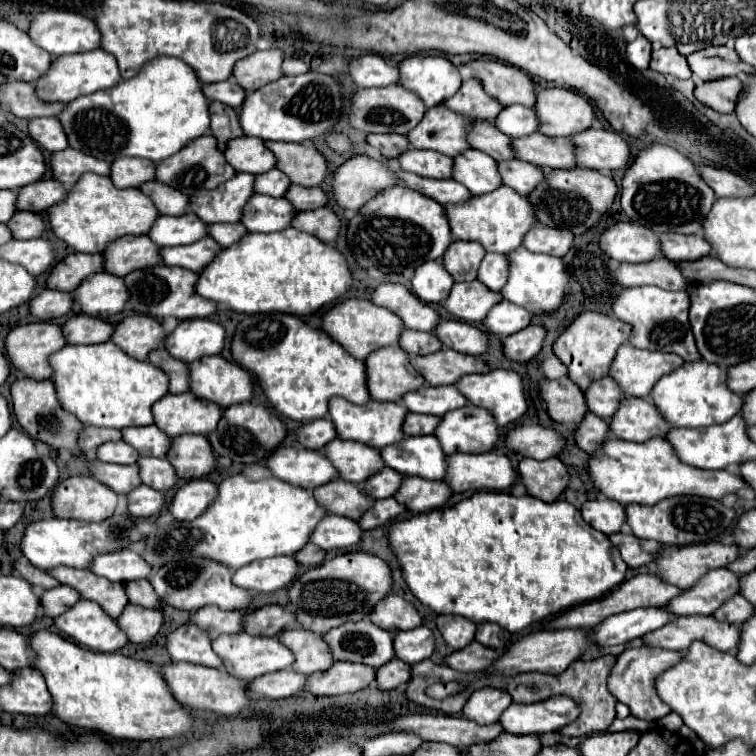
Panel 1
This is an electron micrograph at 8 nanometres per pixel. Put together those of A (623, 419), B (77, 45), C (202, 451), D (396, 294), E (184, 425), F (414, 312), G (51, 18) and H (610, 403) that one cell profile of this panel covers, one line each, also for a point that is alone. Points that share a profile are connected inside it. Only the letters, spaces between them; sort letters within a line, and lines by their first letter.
A
B G
C
D F
E
H

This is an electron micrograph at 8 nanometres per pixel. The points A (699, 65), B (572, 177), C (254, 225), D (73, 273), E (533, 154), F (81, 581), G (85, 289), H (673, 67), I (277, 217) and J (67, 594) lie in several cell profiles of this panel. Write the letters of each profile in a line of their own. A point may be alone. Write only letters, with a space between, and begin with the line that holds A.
A
B
C I
D
E
F
G
H
J

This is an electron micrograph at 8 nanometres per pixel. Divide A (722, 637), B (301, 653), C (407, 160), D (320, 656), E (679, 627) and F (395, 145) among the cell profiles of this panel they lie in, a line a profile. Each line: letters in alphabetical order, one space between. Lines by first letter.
A E
B D
C
F

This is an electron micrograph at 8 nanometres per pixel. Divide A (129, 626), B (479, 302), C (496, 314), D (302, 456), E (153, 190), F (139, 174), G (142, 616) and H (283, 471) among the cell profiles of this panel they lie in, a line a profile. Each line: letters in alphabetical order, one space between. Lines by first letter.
A G
B
C
D H
E
F

